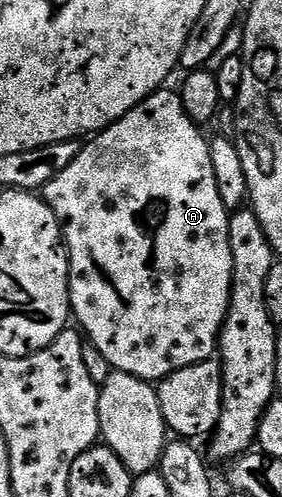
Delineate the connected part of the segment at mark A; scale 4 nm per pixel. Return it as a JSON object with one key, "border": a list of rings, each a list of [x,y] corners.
{"border":[[[160,88],[133,108],[121,120],[99,131],[82,147],[79,155],[67,168],[58,172],[41,190],[43,201],[48,202],[63,227],[63,241],[67,247],[67,263],[71,266],[69,288],[71,289],[71,313],[86,341],[109,360],[112,370],[120,370],[129,376],[158,384],[173,372],[189,368],[198,362],[214,359],[219,345],[219,333],[227,318],[233,284],[233,248],[229,244],[231,214],[221,202],[216,177],[210,160],[210,141],[203,135],[200,123],[187,115],[185,104],[174,89]]]}

